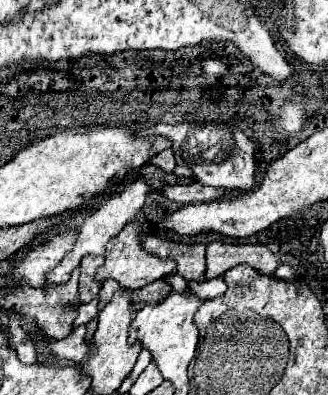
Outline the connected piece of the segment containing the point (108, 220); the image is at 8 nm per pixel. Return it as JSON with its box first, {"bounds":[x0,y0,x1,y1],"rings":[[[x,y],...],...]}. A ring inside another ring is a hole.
{"bounds":[48,178,150,284],"rings":[[[138,178],[138,180],[130,182],[128,186],[124,186],[124,190],[120,194],[108,198],[108,202],[104,206],[100,206],[94,214],[86,216],[84,222],[82,222],[82,226],[80,226],[80,230],[78,230],[80,234],[78,234],[78,240],[76,240],[74,248],[64,256],[64,260],[52,272],[48,272],[48,280],[52,284],[62,284],[62,282],[68,280],[72,268],[76,268],[80,264],[82,256],[86,256],[86,254],[104,254],[104,246],[108,244],[108,240],[114,238],[118,234],[118,230],[122,230],[124,224],[128,224],[140,212],[140,208],[144,206],[144,200],[146,200],[148,190],[150,188],[148,188],[146,180],[144,178]]]}

